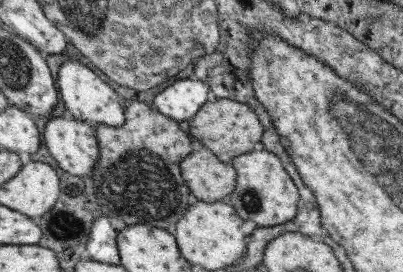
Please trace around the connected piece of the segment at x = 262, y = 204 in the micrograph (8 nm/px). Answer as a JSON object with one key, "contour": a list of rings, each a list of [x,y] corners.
{"contour":[[[261,149],[236,156],[229,163],[236,172],[235,187],[225,201],[242,221],[252,220],[257,227],[272,227],[287,222],[296,215],[299,205],[297,189],[278,156]]]}

